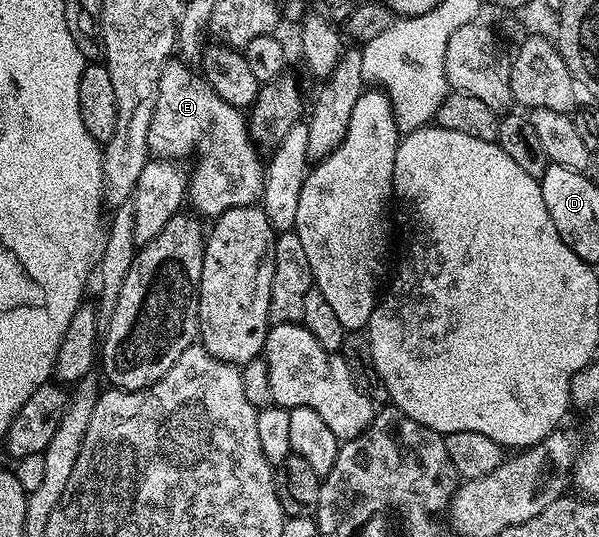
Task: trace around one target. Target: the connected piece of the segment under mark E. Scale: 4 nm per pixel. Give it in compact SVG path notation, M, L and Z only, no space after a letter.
M171 60L161 72L147 149L163 160L187 160L183 158L199 149L195 170L193 166L189 174L187 198L196 215L214 220L233 208L254 206L262 199L265 162L259 159L260 151L247 130L248 115L221 100L206 78L187 66L186 61Z

